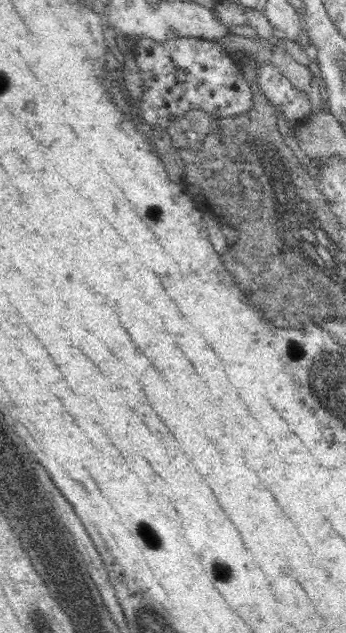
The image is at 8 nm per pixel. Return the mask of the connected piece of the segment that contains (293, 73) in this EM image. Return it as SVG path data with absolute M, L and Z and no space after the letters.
M275 48L273 50L273 60L271 62L277 66L281 76L289 80L289 84L295 88L295 92L303 92L303 94L309 92L313 76L315 76L315 68L313 66L297 64L283 48Z

